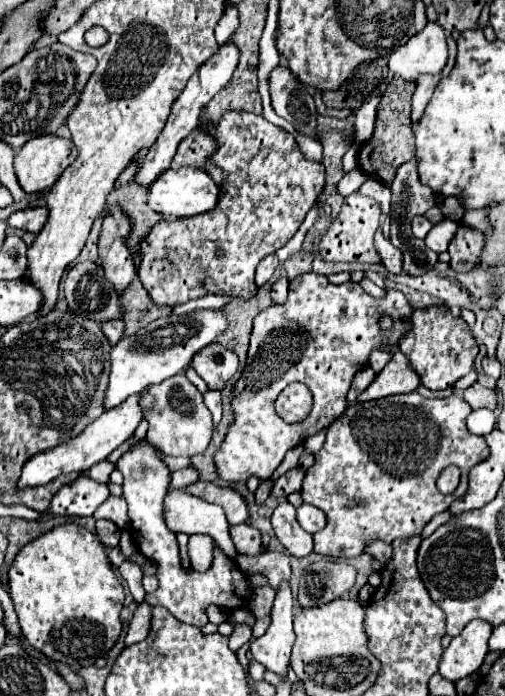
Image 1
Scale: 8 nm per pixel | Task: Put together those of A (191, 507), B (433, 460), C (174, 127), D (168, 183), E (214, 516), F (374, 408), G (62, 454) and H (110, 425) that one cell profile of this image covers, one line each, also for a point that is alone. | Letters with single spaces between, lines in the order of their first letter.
A E
B F
C
D
G H

